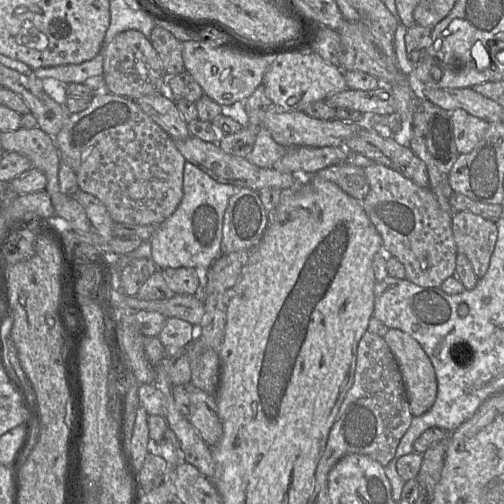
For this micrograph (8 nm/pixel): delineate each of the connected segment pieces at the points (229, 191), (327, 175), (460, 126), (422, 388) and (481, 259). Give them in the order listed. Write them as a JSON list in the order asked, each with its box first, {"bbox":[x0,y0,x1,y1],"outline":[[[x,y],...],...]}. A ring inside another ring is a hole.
[{"bbox":[150,161,240,302],"outline":[[[186,161],[183,171],[183,197],[169,218],[159,224],[150,238],[152,260],[158,270],[166,268],[194,268],[199,285],[195,298],[204,302],[207,295],[208,269],[221,256],[223,219],[229,198],[240,187],[223,184],[212,179],[207,173]]]},{"bbox":[312,165,370,201],"outline":[[[334,165],[319,170],[312,176],[318,176],[324,180],[333,182],[345,193],[358,201],[363,201],[370,190],[364,168],[356,165]]]},{"bbox":[451,109,489,154],"outline":[[[463,109],[451,112],[453,136],[460,154],[471,152],[484,137],[489,122],[467,113]]]},{"bbox":[384,329,438,416],"outline":[[[388,329],[384,339],[402,374],[413,416],[421,416],[434,404],[438,383],[431,360],[421,345],[400,329]]]},{"bbox":[452,211,497,279],"outline":[[[470,211],[453,212],[452,231],[458,253],[467,256],[481,279],[489,268],[497,241],[496,223]]]}]

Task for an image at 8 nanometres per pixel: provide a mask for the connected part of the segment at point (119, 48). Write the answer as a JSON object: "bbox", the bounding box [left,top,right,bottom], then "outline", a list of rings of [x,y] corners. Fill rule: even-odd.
{"bbox":[103,29,168,99],"outline":[[[135,29],[120,32],[107,45],[103,58],[103,77],[106,91],[130,99],[166,92],[168,78],[150,40]]]}

